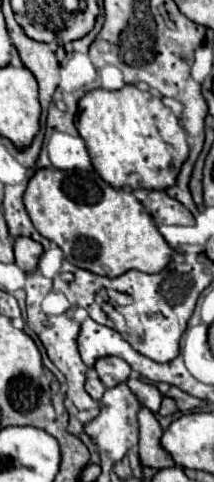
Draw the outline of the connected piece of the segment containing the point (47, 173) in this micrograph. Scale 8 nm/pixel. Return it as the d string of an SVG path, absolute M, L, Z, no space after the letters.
M39 169L29 179L23 201L35 229L55 241L69 263L95 275L119 277L131 269L159 273L175 253L137 197L111 187L97 171Z

